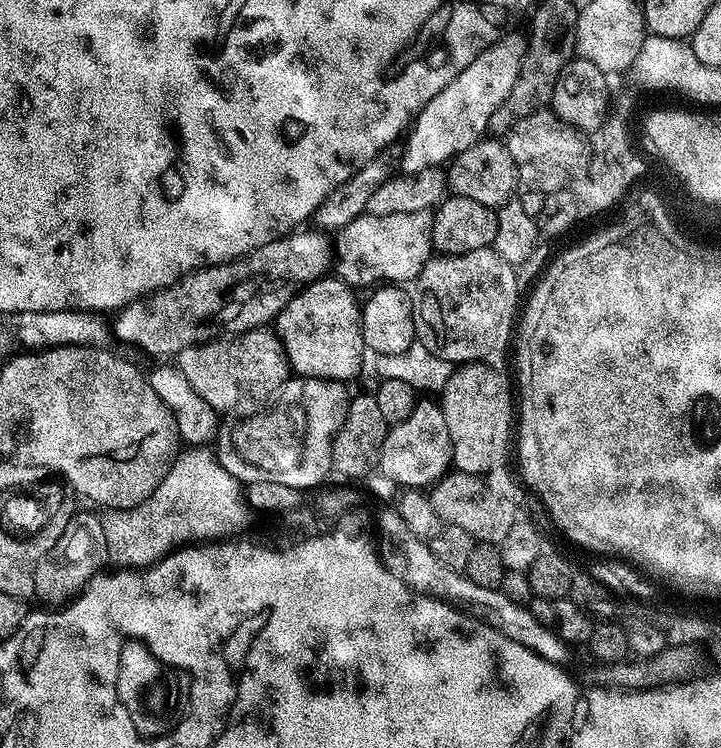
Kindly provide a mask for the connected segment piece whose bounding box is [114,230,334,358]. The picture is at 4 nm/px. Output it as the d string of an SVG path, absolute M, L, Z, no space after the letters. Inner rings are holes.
M297 230L281 240L270 242L228 264L212 264L209 268L200 268L197 272L182 277L178 283L168 288L161 288L160 291L144 297L143 300L135 300L132 304L127 304L126 307L119 309L115 317L117 318L116 328L114 324L115 336L117 334L120 339L134 344L152 356L176 358L186 347L210 343L221 337L237 337L241 333L271 325L278 313L286 306L286 302L290 302L290 298L294 298L296 293L301 292L307 284L325 279L333 267L333 241L328 241L323 231L304 231Z

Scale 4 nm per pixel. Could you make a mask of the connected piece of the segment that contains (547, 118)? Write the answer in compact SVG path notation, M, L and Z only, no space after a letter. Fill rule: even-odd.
M551 110L531 112L529 116L521 117L506 136L510 158L514 158L514 166L520 175L520 184L525 189L533 188L545 194L565 192L564 184L572 184L572 180L580 180L580 176L590 172L590 144L583 139L587 140L572 125L559 120Z

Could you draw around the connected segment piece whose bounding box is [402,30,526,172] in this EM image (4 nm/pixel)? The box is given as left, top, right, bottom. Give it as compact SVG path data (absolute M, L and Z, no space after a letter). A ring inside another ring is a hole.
M516 30L509 31L498 42L494 42L454 82L446 82L430 102L416 116L407 133L408 150L402 156L404 172L417 172L423 168L444 166L452 157L477 144L488 132L488 123L494 114L510 98L518 70L522 66L526 40Z

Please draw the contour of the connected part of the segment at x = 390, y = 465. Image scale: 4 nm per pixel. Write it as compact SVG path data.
M420 398L416 401L416 408L406 418L406 422L398 422L389 427L386 434L386 442L382 442L382 454L380 455L379 475L384 476L393 485L404 484L408 490L424 490L445 477L452 468L452 443L450 442L450 430L446 430L446 418L442 414L439 403L432 398Z

